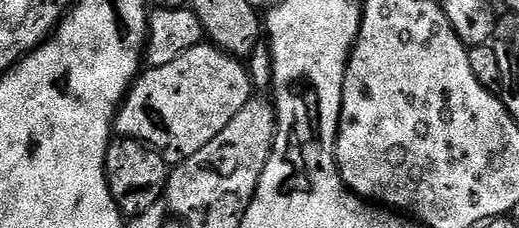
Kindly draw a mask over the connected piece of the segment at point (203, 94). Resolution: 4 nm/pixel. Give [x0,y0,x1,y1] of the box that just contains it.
[114,45,252,165]

